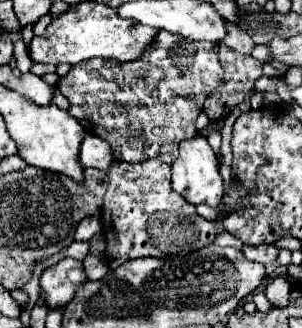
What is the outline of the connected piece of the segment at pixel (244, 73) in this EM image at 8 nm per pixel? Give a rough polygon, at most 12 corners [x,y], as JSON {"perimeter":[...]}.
{"perimeter":[[220,45],[224,83],[248,93],[262,63]]}

